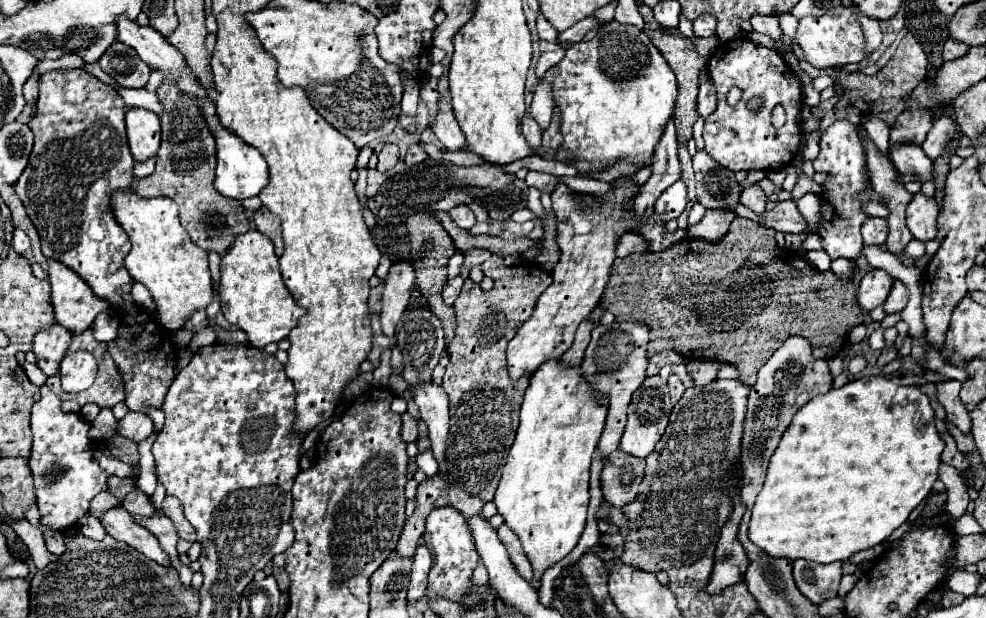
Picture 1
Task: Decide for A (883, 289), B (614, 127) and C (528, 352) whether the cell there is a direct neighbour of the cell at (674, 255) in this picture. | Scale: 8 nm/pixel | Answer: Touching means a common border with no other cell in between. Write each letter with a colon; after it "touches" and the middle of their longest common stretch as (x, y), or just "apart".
A: touches (857, 301)
B: apart
C: touches (608, 279)

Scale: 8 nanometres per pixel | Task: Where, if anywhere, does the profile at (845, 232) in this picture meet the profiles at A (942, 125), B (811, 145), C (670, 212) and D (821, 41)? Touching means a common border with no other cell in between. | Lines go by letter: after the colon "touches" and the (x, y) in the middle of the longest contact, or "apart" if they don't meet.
A: apart
B: touches (819, 148)
C: apart
D: apart

